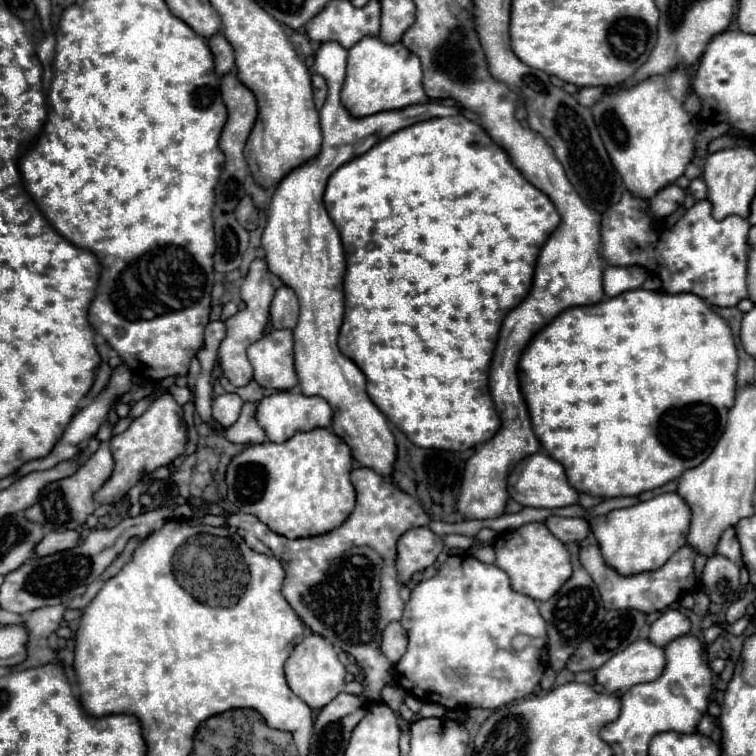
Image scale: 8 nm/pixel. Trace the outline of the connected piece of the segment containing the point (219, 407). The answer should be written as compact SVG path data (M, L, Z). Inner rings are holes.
M220 394L212 400L212 416L224 426L232 426L232 422L236 422L236 418L240 416L240 408L242 408L242 398L238 394Z

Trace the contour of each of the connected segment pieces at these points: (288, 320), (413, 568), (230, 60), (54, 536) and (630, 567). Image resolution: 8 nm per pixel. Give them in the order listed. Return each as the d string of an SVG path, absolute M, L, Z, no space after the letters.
M280 286L270 304L270 320L274 328L294 328L298 318L298 298L290 286Z
M412 528L398 542L398 578L408 582L416 572L432 566L436 556L444 550L444 542L428 528Z
M216 34L208 40L208 46L214 54L214 64L216 64L216 74L224 76L228 72L234 70L234 50L232 46L226 42L226 38L222 34Z
M66 530L66 532L50 532L44 536L44 542L36 546L36 556L48 556L60 550L74 548L80 542L80 532L76 530Z
M664 492L658 494L646 502L634 504L630 508L622 508L622 510L612 510L606 516L598 516L590 520L590 528L598 540L598 546L606 558L606 564L612 566L616 572L620 574L638 574L644 570L656 570L660 568L680 546L686 544L686 536L688 536L688 526L690 526L690 518L692 512L688 508L688 504L678 496L678 492Z

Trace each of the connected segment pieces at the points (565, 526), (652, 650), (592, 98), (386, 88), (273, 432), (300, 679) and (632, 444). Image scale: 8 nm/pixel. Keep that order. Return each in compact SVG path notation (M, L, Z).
M548 516L544 520L548 530L560 542L582 542L588 534L588 522L584 518L562 518L562 516Z
M638 638L634 644L630 644L628 648L624 648L620 654L614 654L604 666L600 666L600 670L596 674L596 682L600 686L604 686L604 690L608 694L620 694L622 696L634 684L656 680L662 674L664 666L666 666L664 650L660 646L654 646L648 638Z
M582 88L580 92L578 92L578 102L582 104L582 106L592 106L592 102L596 102L596 98L600 98L600 90L604 90L604 88Z
M364 36L348 50L346 82L342 88L342 102L356 116L376 114L380 110L398 110L410 104L426 102L422 88L422 68L416 54L402 42L384 42L380 36Z
M276 392L272 396L266 396L258 402L260 406L260 426L264 426L264 432L270 442L286 442L296 432L314 430L314 428L328 428L332 424L332 408L324 398L320 396L304 396L294 392Z
M310 634L306 636L290 654L288 662L286 662L286 680L290 690L302 700L306 702L310 708L324 708L328 702L332 702L342 690L344 690L344 676L346 676L346 668L342 666L342 662L338 660L338 654L334 650L334 646L320 638L318 634Z
M628 290L620 296L608 298L600 302L600 306L576 306L564 310L564 314L556 316L548 326L544 326L532 342L526 346L526 350L520 356L520 392L526 400L532 428L544 448L544 452L560 462L566 470L568 484L578 490L586 492L590 496L600 498L618 498L618 496L638 496L646 490L660 488L668 484L670 480L676 480L684 470L698 466L708 458L712 448L716 446L720 434L726 426L728 410L734 404L736 398L736 366L738 366L738 354L734 346L732 332L724 318L712 312L712 308L702 300L696 298L696 294L666 294L666 292L652 292L652 290Z

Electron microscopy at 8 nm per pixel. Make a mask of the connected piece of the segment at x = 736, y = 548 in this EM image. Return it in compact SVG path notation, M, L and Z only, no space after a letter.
M728 528L728 530L720 536L720 540L718 540L718 544L716 544L716 552L718 552L718 554L724 554L726 558L732 558L734 562L740 562L740 560L742 560L742 558L740 558L740 542L738 542L738 538L736 538L734 528Z

